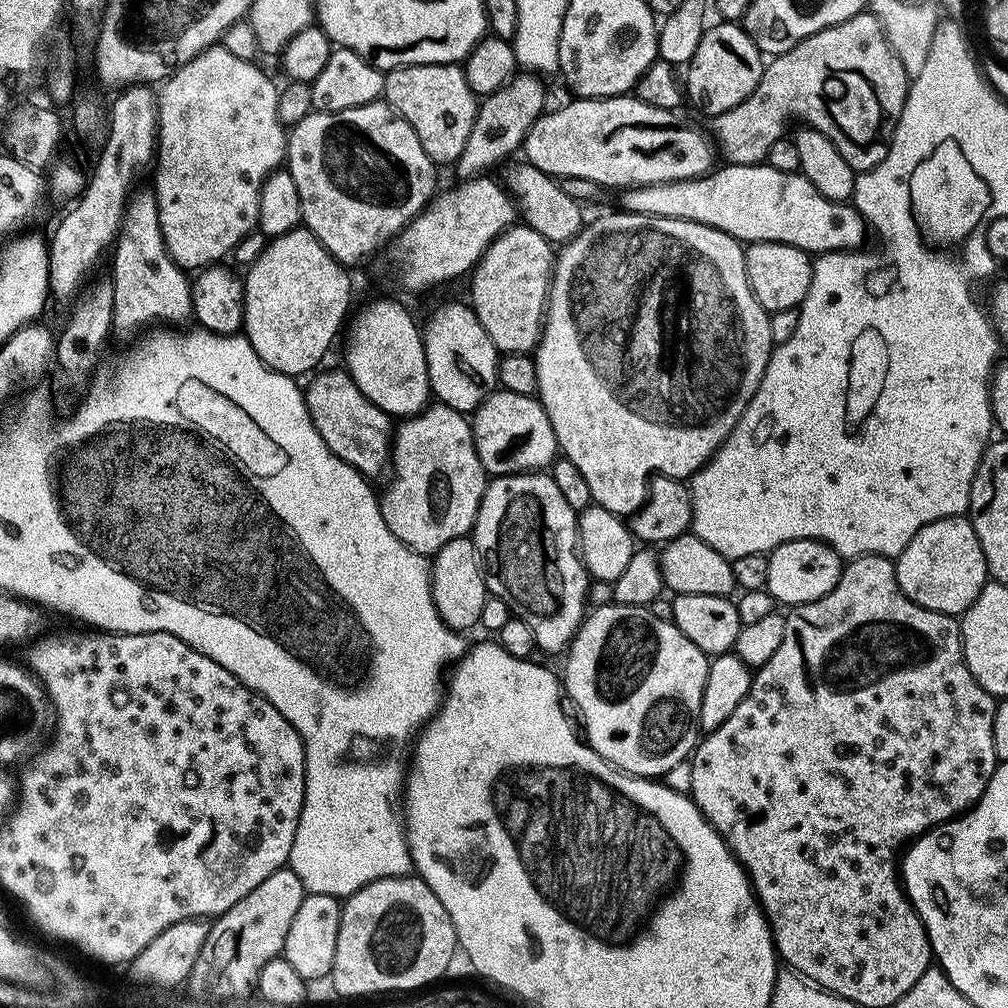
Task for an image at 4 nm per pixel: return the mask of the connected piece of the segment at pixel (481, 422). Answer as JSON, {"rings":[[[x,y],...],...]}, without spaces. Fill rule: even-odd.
{"rings":[[[497,390],[471,417],[474,446],[489,477],[540,474],[551,469],[561,455],[550,418],[536,396]]]}

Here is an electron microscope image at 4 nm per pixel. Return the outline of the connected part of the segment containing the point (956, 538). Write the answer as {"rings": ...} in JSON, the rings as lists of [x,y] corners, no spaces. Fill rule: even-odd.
{"rings":[[[967,515],[934,522],[918,534],[895,561],[898,586],[910,602],[943,616],[963,617],[990,583],[986,554],[973,521]]]}

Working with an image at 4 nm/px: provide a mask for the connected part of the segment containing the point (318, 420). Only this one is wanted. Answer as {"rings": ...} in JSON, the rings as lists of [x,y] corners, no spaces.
{"rings":[[[347,371],[324,372],[311,377],[312,385],[306,388],[306,399],[310,418],[322,434],[322,442],[330,446],[330,450],[342,462],[346,462],[354,471],[365,478],[372,478],[376,472],[376,460],[387,461],[392,455],[394,439],[394,420],[387,416],[354,382]]]}

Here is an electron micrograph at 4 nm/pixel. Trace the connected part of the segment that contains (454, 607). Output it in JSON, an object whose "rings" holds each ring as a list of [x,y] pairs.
{"rings":[[[464,537],[450,542],[434,558],[432,564],[432,597],[440,617],[454,632],[468,634],[472,627],[480,624],[483,608],[488,599],[487,585],[478,580],[483,574],[475,543]]]}

